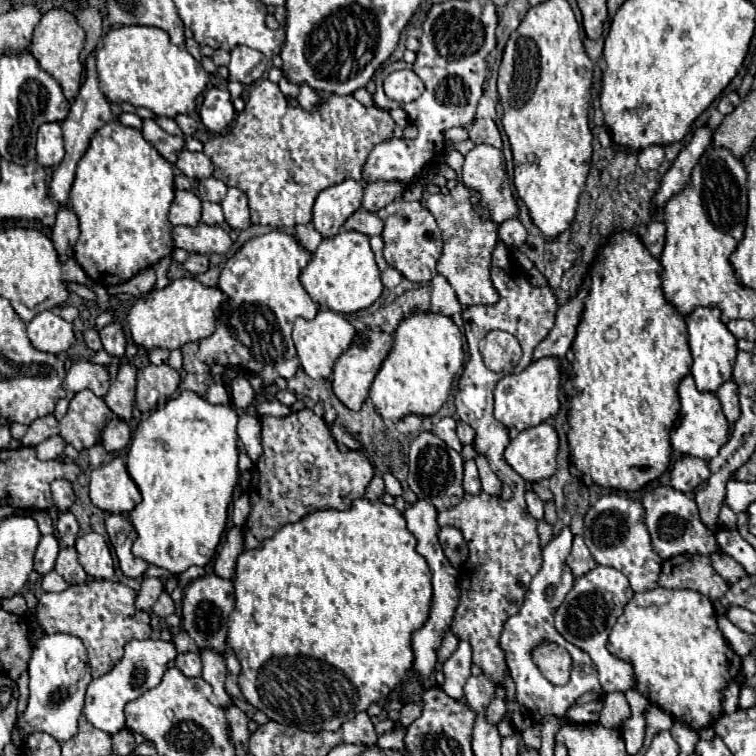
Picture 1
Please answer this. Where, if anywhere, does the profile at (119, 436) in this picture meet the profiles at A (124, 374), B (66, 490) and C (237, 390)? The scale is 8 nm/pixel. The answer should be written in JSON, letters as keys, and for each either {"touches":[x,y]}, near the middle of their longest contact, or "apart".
{"A":{"touches":[121,418]},"B":"apart","C":"apart"}

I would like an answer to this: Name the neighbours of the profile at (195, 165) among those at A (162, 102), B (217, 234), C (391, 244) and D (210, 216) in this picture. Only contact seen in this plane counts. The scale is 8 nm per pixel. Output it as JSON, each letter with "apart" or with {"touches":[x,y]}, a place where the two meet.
{"A":"apart","B":"apart","C":"apart","D":"apart"}

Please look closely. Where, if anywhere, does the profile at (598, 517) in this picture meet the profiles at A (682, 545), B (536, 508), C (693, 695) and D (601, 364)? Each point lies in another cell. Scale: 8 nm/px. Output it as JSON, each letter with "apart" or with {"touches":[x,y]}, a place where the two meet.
{"A":{"touches":[648,533]},"B":"apart","C":{"touches":[646,590]},"D":{"touches":[617,491]}}

